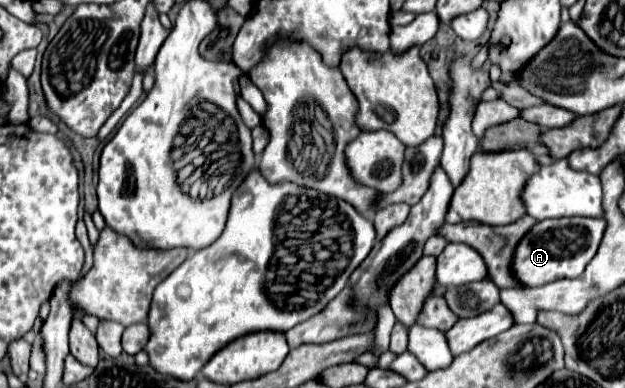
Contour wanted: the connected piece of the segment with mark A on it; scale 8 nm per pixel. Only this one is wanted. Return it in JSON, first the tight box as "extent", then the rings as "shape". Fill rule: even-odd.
{"extent":[515,217,607,287],"shape":[[[561,217],[539,221],[515,251],[515,273],[525,287],[541,287],[557,279],[573,279],[583,273],[587,263],[595,257],[605,235],[607,221],[589,217]]]}

